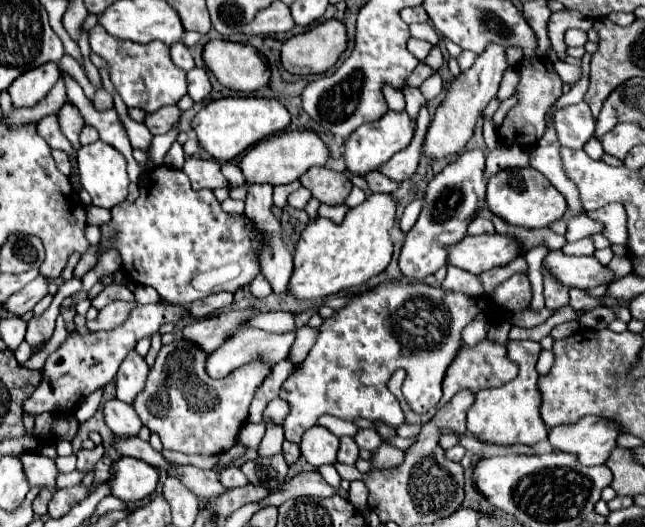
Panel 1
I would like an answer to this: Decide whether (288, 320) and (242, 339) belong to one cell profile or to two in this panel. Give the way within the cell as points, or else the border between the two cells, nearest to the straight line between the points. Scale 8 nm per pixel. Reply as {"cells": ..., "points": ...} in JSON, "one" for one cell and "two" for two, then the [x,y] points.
{"cells":"two","points":[[246,327],[262,328],[263,330],[269,332],[276,332],[279,334],[290,332],[297,328]]}

